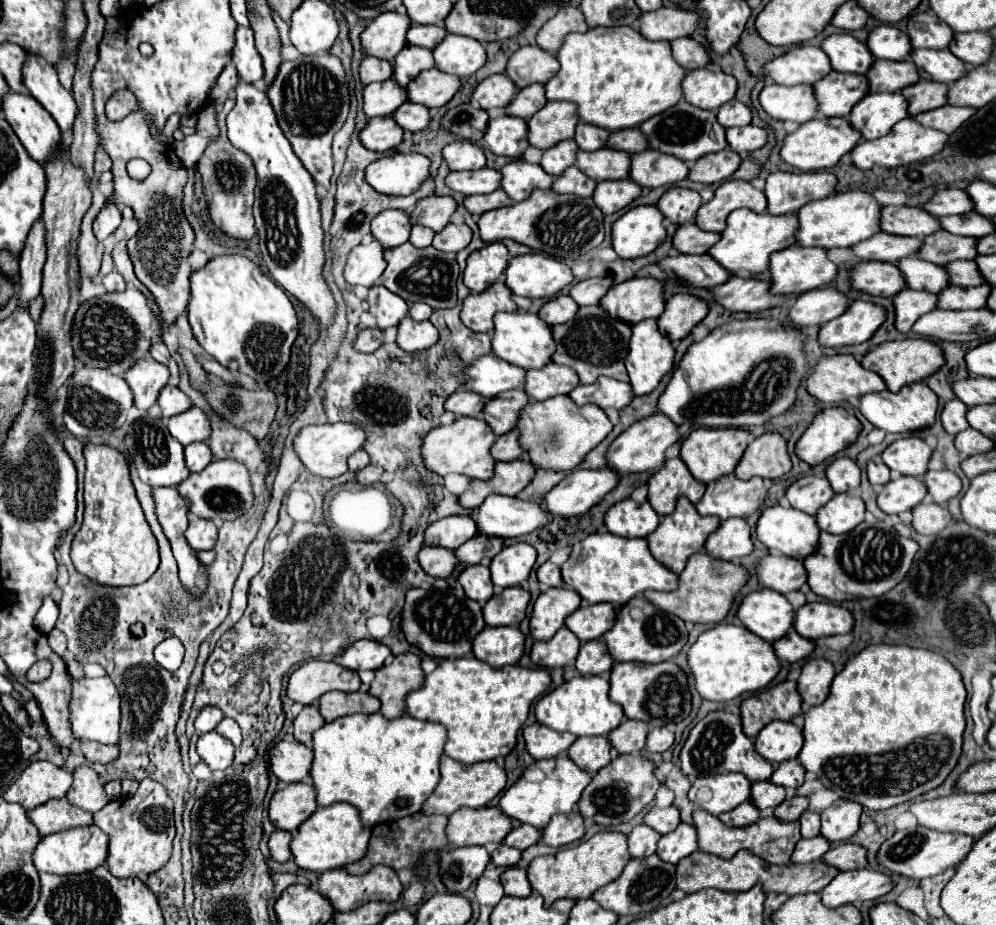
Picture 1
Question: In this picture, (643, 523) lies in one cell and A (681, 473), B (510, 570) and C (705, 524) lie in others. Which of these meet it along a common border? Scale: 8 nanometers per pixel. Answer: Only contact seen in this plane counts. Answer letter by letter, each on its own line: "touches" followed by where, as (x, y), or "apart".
A: touches (653, 508)
B: apart
C: touches (655, 528)

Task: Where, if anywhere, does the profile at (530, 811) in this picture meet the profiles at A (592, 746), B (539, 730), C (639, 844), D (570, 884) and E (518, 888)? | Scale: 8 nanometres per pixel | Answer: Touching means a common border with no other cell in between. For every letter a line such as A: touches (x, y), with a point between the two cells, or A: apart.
A: touches (577, 765)
B: touches (551, 757)
C: apart
D: apart
E: apart

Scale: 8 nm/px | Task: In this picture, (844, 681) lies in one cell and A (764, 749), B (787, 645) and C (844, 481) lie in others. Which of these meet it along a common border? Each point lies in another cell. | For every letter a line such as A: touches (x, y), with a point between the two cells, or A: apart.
A: touches (803, 743)
B: apart
C: apart

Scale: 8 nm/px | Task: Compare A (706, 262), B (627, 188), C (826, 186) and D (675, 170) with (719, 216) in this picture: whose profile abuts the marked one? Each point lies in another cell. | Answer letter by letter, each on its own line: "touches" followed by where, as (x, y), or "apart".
A: apart
B: apart
C: touches (766, 199)
D: apart

